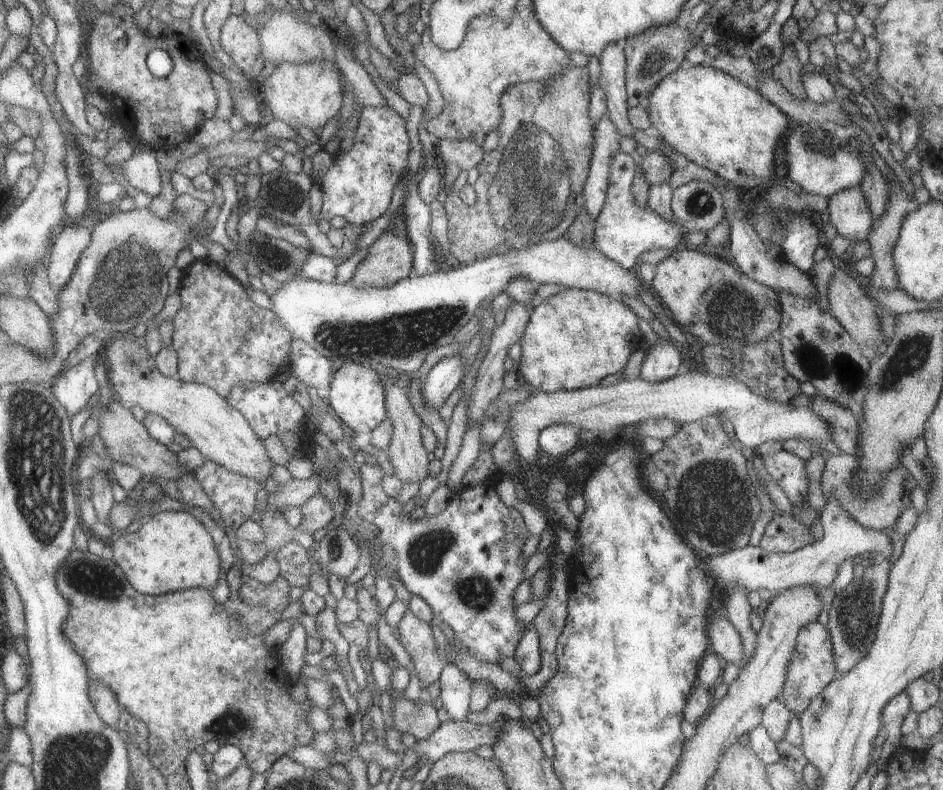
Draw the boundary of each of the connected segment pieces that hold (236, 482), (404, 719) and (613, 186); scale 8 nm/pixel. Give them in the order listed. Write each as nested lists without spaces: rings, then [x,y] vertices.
[[[208,459],[200,468],[194,469],[192,474],[207,498],[213,503],[213,507],[217,509],[225,529],[234,532],[255,511],[255,497],[261,486],[252,479],[230,472]]]
[[[424,695],[424,704],[414,704],[413,701],[392,700],[392,728],[399,733],[407,732],[418,741],[427,739],[439,726],[436,710]]]
[[[616,151],[609,162],[608,186],[603,207],[595,218],[593,243],[604,256],[617,262],[622,268],[631,269],[636,259],[652,249],[669,252],[687,248],[683,243],[685,232],[674,220],[664,220],[658,213],[634,202],[631,188],[634,178],[636,158],[633,155]]]

